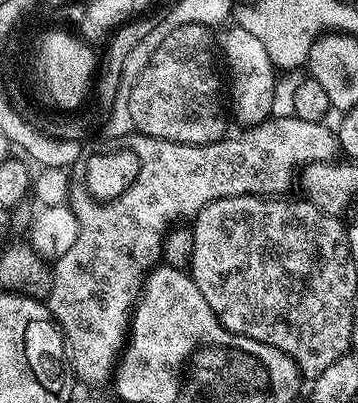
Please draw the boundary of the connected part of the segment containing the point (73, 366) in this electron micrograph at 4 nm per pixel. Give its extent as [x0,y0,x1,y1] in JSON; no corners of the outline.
[48,116,339,384]

